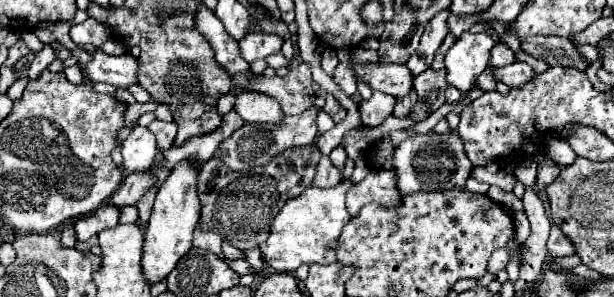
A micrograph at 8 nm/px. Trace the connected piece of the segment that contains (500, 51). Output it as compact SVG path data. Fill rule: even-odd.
M500 42L492 48L492 58L490 58L492 66L508 66L508 64L514 64L514 62L516 62L516 54L506 44Z

